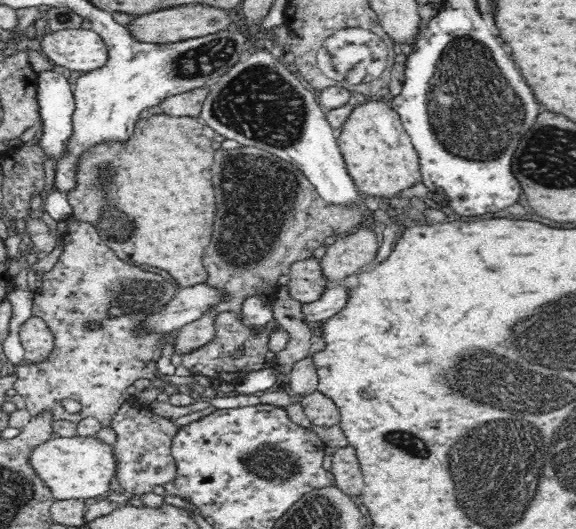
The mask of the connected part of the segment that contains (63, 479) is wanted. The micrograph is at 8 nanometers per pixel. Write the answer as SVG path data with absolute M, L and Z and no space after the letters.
M94 436L48 438L32 448L28 462L57 500L84 500L106 493L116 469L113 446Z

